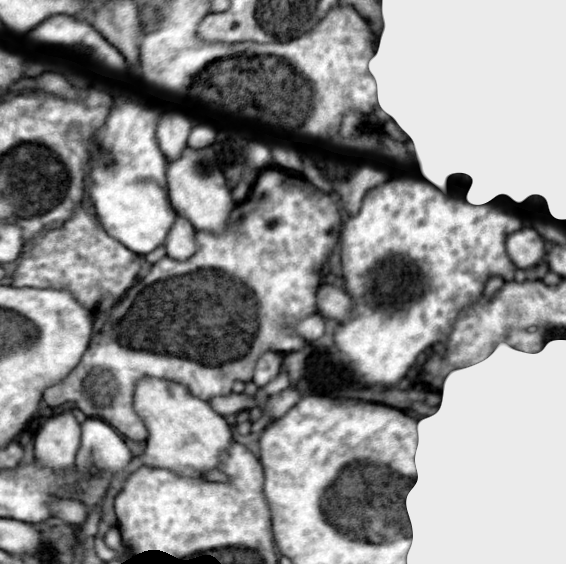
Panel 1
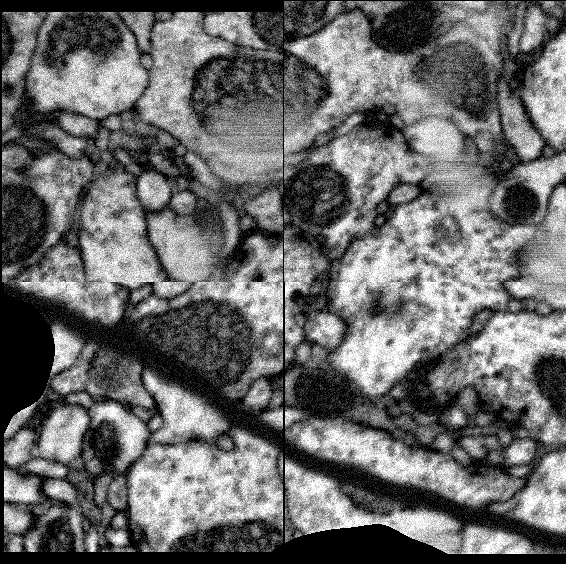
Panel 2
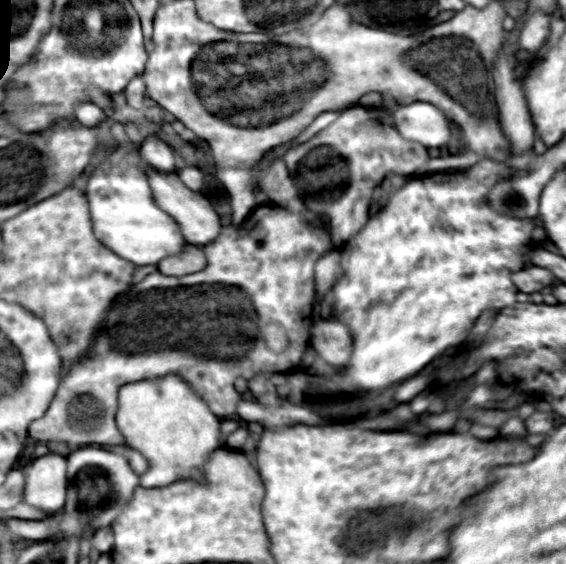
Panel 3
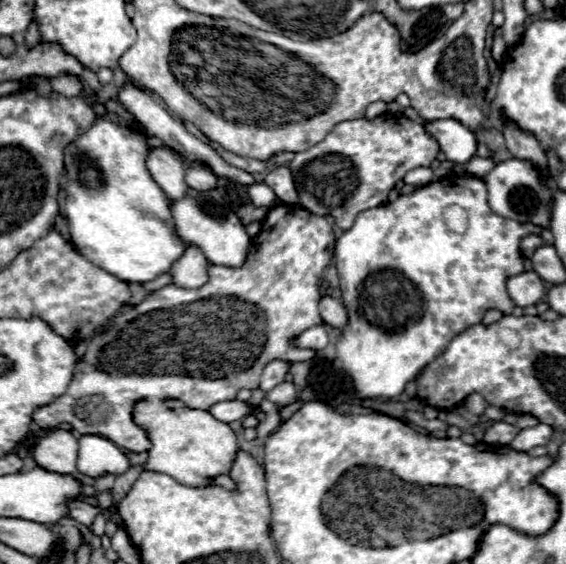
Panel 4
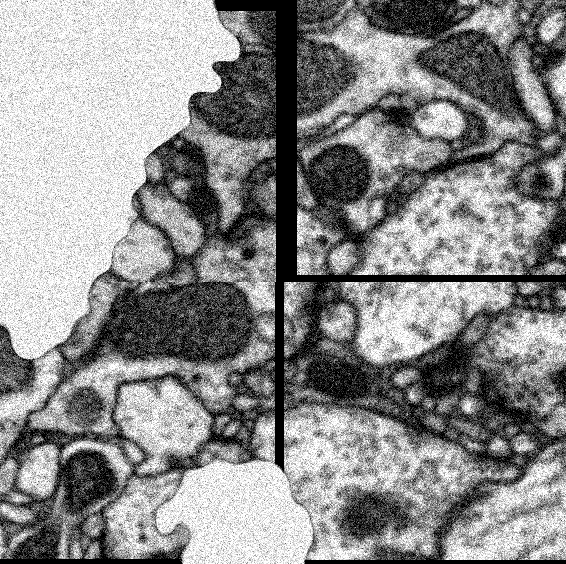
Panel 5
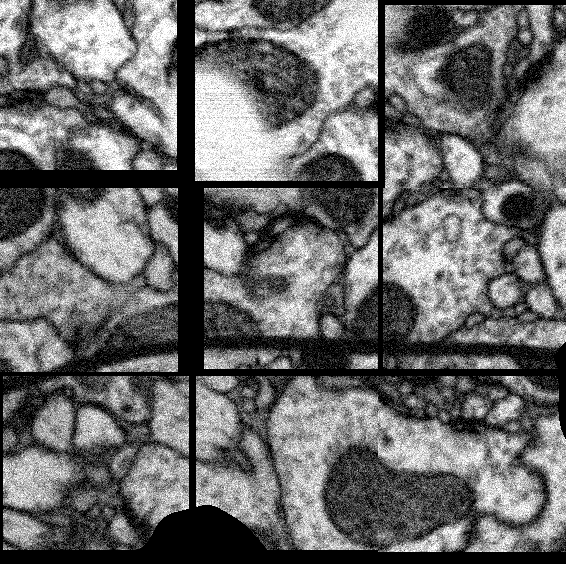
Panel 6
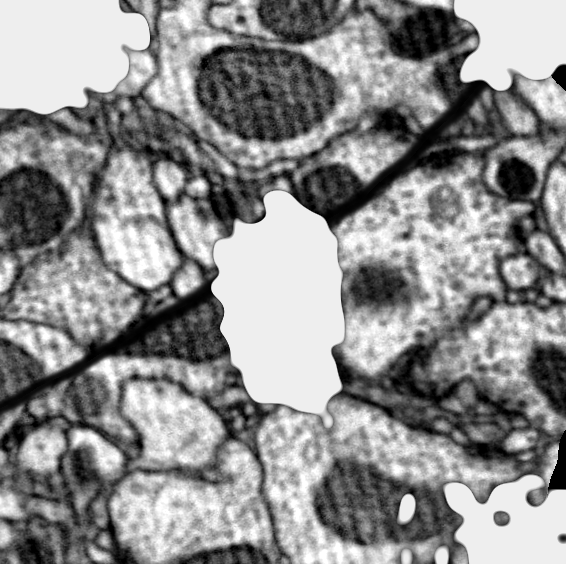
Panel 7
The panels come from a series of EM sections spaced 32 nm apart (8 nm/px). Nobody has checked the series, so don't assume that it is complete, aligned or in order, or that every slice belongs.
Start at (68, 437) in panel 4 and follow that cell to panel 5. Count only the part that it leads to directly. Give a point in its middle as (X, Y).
(39, 476)

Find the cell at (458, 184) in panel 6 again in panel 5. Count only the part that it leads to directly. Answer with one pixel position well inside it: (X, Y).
(439, 119)

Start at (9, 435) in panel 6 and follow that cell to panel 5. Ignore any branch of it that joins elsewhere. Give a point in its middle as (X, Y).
(1, 483)

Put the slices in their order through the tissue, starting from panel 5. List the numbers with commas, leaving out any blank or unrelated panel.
5, 3, 2, 7, 1, 4, 6

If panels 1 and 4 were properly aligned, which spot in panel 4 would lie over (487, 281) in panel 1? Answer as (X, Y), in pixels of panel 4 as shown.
(485, 314)

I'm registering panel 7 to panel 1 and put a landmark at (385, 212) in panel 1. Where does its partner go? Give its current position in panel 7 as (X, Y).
(365, 224)

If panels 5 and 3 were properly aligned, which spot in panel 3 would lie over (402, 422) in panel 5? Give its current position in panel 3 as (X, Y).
(406, 434)

